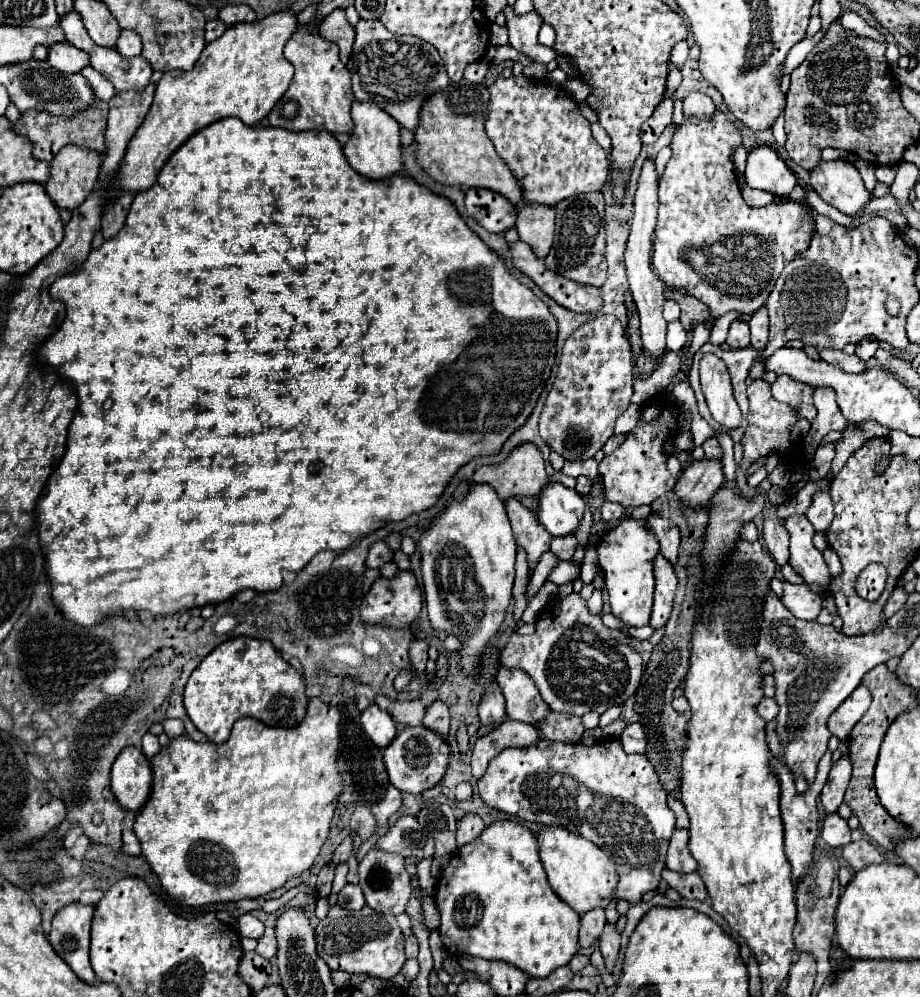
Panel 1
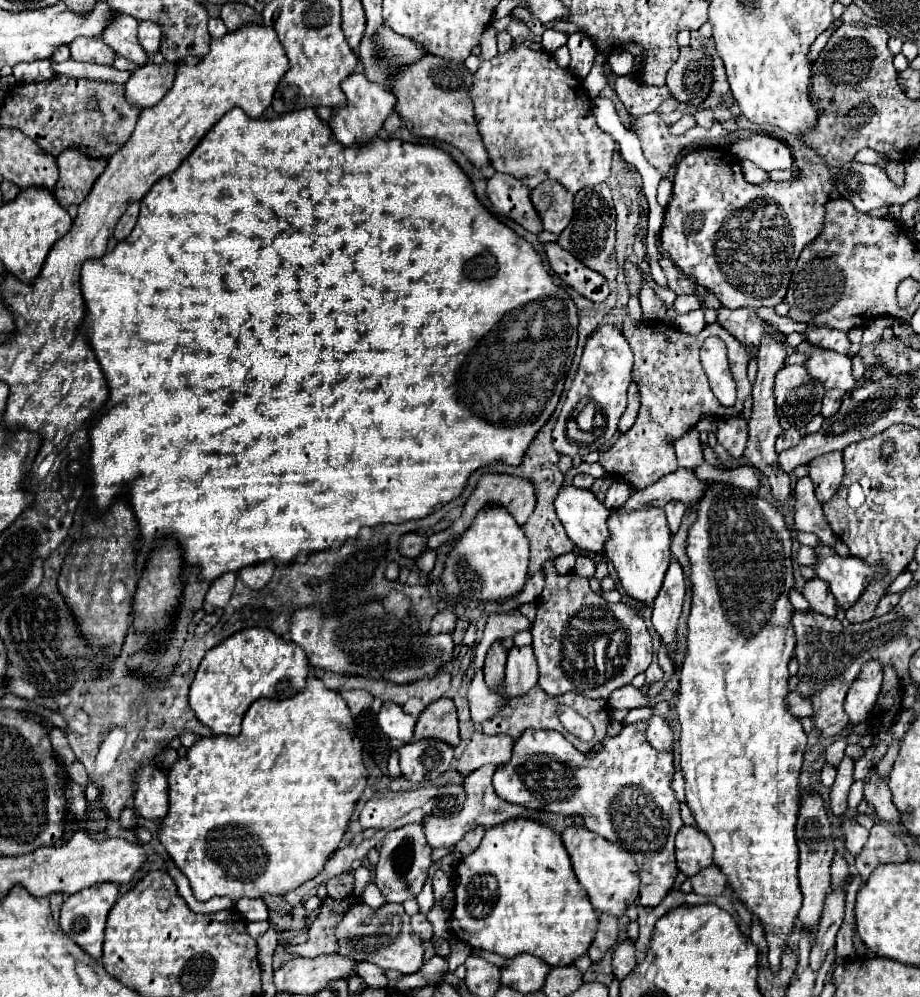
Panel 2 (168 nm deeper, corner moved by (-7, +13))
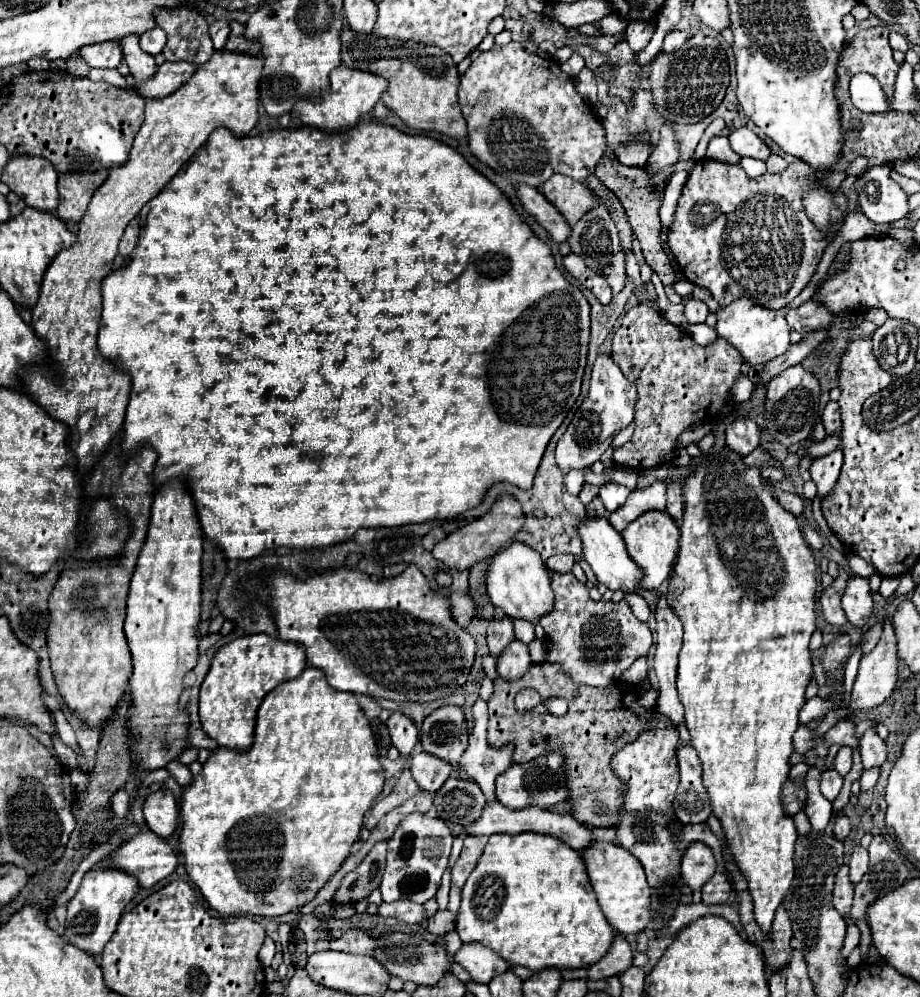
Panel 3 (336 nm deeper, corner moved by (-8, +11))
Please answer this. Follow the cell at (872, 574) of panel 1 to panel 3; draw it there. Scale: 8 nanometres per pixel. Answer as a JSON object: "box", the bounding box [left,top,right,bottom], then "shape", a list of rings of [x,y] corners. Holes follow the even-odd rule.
{"box":[842,574,872,628],"shape":[[[850,574],[846,580],[846,590],[842,594],[842,608],[850,624],[866,628],[872,620],[872,594],[868,580]]]}

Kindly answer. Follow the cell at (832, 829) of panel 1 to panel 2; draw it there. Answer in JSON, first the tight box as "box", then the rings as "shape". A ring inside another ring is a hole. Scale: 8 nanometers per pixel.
{"box":[843,820,869,856],"shape":[[[847,820],[843,824],[843,838],[845,838],[845,848],[851,856],[857,856],[861,852],[861,848],[865,846],[867,838],[869,838],[869,830],[859,826],[855,820]]]}

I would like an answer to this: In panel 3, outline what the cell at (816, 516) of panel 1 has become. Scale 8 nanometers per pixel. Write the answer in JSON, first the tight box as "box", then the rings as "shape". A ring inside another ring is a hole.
{"box":[810,450,842,498],"shape":[[[834,450],[822,458],[812,460],[810,466],[810,476],[818,488],[818,496],[824,498],[834,490],[834,484],[840,478],[840,468],[842,468],[842,450]]]}

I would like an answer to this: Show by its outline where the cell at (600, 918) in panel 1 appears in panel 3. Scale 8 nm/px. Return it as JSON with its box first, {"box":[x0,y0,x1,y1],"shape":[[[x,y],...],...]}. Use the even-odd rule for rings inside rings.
{"box":[588,936,632,980],"shape":[[[616,936],[610,950],[606,952],[606,956],[588,968],[588,978],[600,980],[600,978],[608,978],[608,976],[618,976],[630,964],[632,964],[630,944],[622,936]]]}

